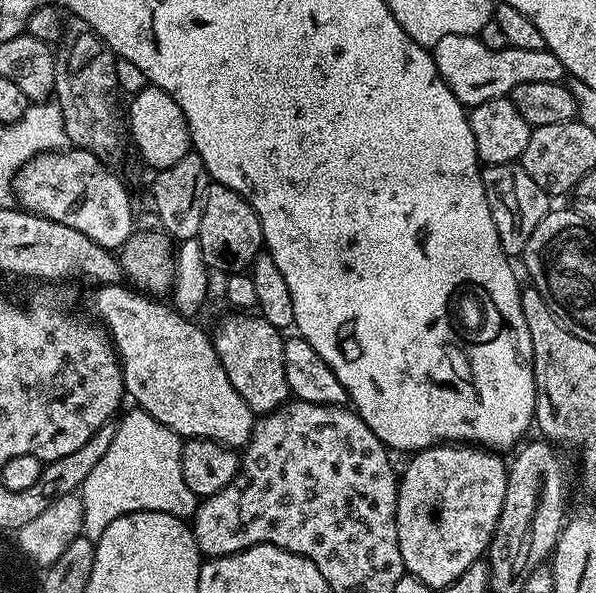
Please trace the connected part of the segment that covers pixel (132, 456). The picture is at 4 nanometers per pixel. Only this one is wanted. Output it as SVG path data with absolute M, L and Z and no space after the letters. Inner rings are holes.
M131 408L124 414L117 419L112 445L108 452L104 452L96 468L88 472L88 480L84 480L80 491L84 504L82 534L93 542L98 542L100 536L104 536L104 528L108 528L112 520L120 520L120 516L132 512L168 512L177 518L190 520L200 501L192 488L184 484L183 439L146 410Z

